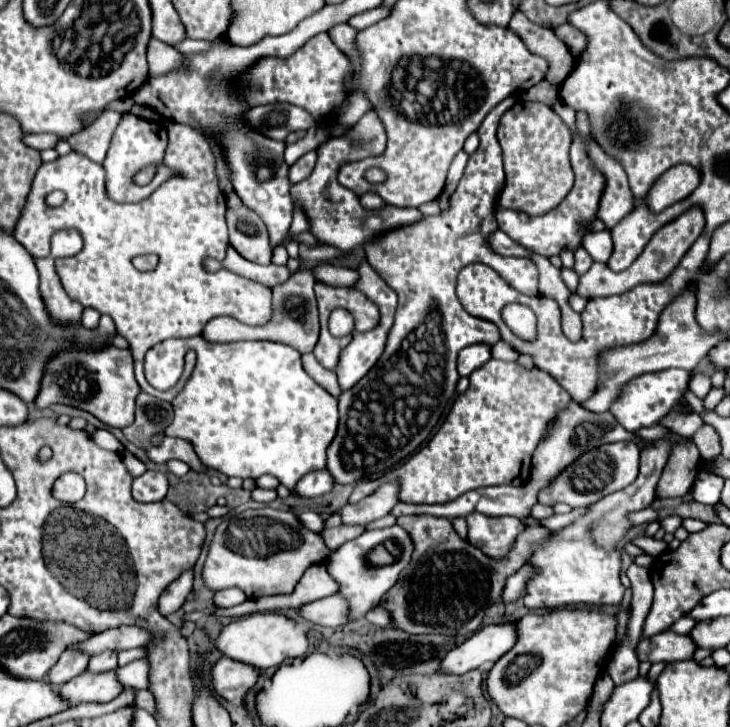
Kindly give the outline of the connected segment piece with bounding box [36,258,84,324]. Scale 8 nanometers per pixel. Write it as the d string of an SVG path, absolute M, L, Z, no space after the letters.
M38 258L36 268L40 272L40 292L42 292L42 298L46 300L46 308L50 312L50 316L54 316L54 320L58 320L58 324L78 322L84 308L64 292L62 282L54 268L54 260Z

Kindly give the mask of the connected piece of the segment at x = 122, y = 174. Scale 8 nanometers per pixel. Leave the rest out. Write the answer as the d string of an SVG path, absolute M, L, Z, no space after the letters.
M124 114L122 122L118 124L114 136L112 136L112 142L110 142L110 150L104 158L104 170L106 170L106 190L108 190L108 196L116 202L126 202L126 200L134 200L136 202L142 202L146 200L150 194L142 194L142 192L136 192L138 186L134 186L134 182L130 178L134 178L134 174L148 166L148 164L154 164L154 162L162 162L162 156L164 156L164 150L166 150L166 144L168 144L168 136L166 136L166 126L160 124L160 122L154 122L154 120L146 120L146 118L136 118L132 114Z

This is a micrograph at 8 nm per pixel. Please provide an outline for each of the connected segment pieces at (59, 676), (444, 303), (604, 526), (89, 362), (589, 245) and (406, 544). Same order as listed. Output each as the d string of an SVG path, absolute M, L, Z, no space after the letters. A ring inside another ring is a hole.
M70 650L70 652L64 652L60 656L60 660L56 662L56 666L50 670L48 674L48 680L54 684L54 686L62 686L66 684L68 680L72 680L74 676L82 674L86 668L88 668L88 662L90 662L90 656L82 650Z
M508 96L498 106L492 108L492 112L484 118L484 122L478 128L480 136L480 148L470 156L468 166L464 170L464 176L450 196L450 210L442 212L440 216L424 216L422 222L414 224L414 228L398 228L394 232L388 232L374 242L366 244L364 250L368 254L370 266L378 272L378 276L384 278L384 282L398 294L398 310L394 326L388 334L386 350L374 364L374 368L350 390L342 392L338 398L340 402L340 424L338 434L332 440L328 448L328 472L334 476L340 484L352 484L362 478L378 478L396 464L400 464L406 456L410 456L414 450L422 446L422 442L428 440L430 432L438 424L442 412L446 410L448 402L456 396L456 384L458 384L458 372L456 372L456 358L458 352L470 344L496 344L500 340L500 332L494 324L488 324L488 320L470 316L458 296L456 296L456 278L458 272L472 262L486 262L486 266L494 268L496 272L510 286L526 296L538 294L538 270L534 264L530 264L528 258L508 258L508 256L496 256L496 252L490 250L486 244L486 236L490 232L498 230L494 214L498 210L496 202L504 188L504 170L502 170L502 150L496 140L496 128L500 122L500 116L516 102L516 96Z
M662 440L642 448L640 474L634 484L590 504L586 514L576 522L558 532L552 532L546 540L532 544L532 556L528 558L528 564L534 566L538 574L526 582L524 604L528 608L558 608L566 604L618 606L622 602L622 552L616 544L626 536L630 528L634 528L634 524L628 520L628 514L648 508L656 500L656 484L668 462L668 452L670 444Z
M116 346L106 352L66 352L54 358L42 380L42 390L36 398L38 408L50 404L68 404L94 414L108 426L126 428L134 422L134 404L140 394L140 386L134 378L134 358L128 350Z
M590 232L584 236L584 244L586 252L594 258L594 262L608 262L610 254L612 254L612 238L610 232Z
M396 524L396 526L384 528L384 530L366 530L362 536L350 540L346 544L342 544L330 556L330 560L326 560L326 566L328 566L330 576L334 580L338 580L342 596L346 596L350 600L350 612L354 612L354 618L362 618L368 610L372 610L374 606L380 604L382 596L396 584L400 572L410 562L412 552L414 552L414 544L412 544L408 532ZM380 544L384 544L384 546L390 544L392 546L392 548L388 548L390 554L392 554L392 558L394 558L390 564L380 564L380 566L372 564L370 554Z

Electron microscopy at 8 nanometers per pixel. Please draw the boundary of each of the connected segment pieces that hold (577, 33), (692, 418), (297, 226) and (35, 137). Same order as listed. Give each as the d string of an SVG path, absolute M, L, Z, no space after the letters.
M562 24L562 26L558 26L558 28L554 30L554 34L568 46L570 52L578 52L578 50L582 50L582 48L588 46L586 34L584 34L582 30L578 30L576 26L572 26L572 24Z
M670 412L666 416L666 420L660 422L662 426L666 426L668 430L682 434L686 438L690 438L700 426L702 426L702 418L698 414L682 414L682 412Z
M295 206L290 232L292 234L299 234L309 230L309 228L310 224L305 213L298 206Z
M28 134L24 140L28 146L32 146L36 150L46 150L46 148L54 148L62 138L54 136L54 134Z

